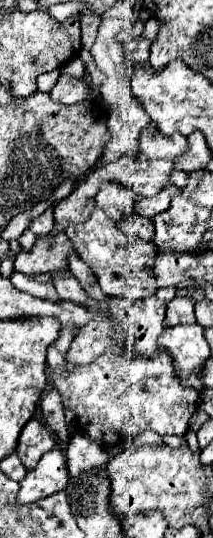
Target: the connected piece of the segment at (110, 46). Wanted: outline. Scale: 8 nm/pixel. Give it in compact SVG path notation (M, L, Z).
M102 19L102 25L98 29L98 39L92 45L90 53L98 65L98 69L102 73L106 73L106 81L100 87L100 97L108 103L108 129L110 129L110 141L104 149L102 155L102 163L114 161L118 155L134 155L138 150L138 137L142 127L151 124L151 120L142 105L138 103L138 99L134 99L134 93L130 91L130 75L128 75L128 67L124 61L124 45L116 43L114 37L116 33L122 31L122 21L120 19Z

